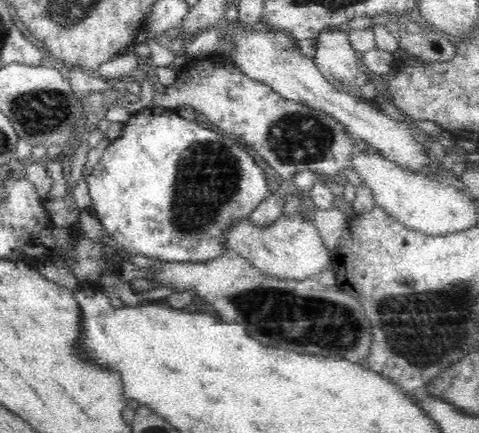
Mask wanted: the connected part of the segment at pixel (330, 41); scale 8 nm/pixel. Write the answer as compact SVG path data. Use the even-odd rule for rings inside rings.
M321 31L312 56L323 77L339 92L366 101L363 87L369 75L359 66L357 52L351 47L347 32Z

